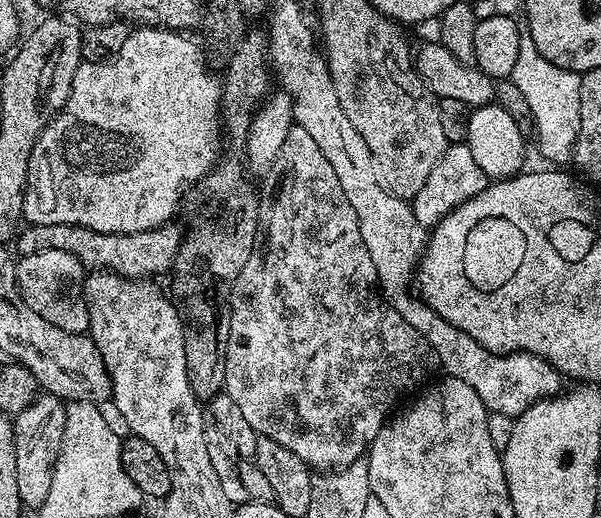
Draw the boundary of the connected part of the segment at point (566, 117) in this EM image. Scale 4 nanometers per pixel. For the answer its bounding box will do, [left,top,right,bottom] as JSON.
[512,39,582,165]

